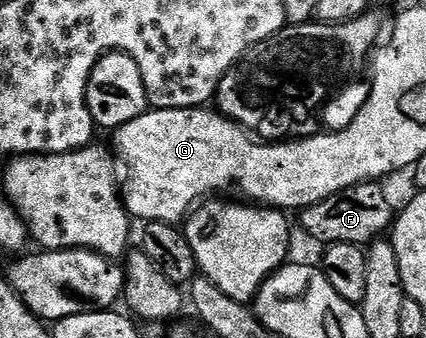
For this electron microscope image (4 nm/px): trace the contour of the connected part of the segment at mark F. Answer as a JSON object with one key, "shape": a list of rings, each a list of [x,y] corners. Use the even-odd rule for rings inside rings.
{"shape":[[[375,182],[358,184],[325,198],[320,204],[302,209],[304,230],[313,239],[320,240],[320,245],[323,246],[328,244],[370,245],[380,239],[393,224],[391,204],[379,187],[380,185]]]}

